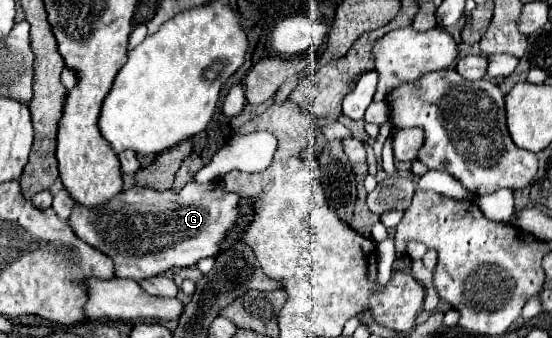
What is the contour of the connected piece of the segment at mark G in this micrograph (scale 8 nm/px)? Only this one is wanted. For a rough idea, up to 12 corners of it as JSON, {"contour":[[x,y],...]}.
{"contour":[[220,180],[74,204],[116,278],[216,256],[240,196]]}

